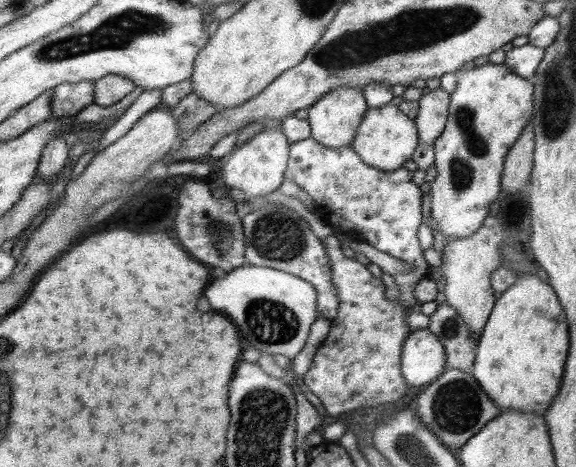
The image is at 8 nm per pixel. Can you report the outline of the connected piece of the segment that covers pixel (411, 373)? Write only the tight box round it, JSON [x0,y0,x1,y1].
[401,328,445,388]

